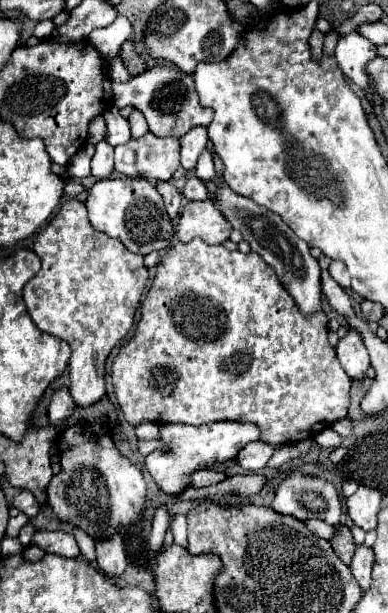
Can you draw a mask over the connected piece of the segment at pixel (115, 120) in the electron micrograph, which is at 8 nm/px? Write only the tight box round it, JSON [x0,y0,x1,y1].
[105,106,131,146]

